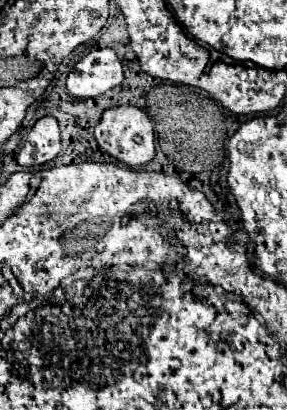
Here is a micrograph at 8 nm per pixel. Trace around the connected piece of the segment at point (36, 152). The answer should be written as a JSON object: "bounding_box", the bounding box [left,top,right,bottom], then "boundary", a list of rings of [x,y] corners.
{"bounding_box":[17,116,59,166],"boundary":[[[45,116],[31,128],[25,146],[17,154],[17,162],[21,166],[41,166],[45,162],[51,162],[59,154],[59,150],[59,124],[53,116]]]}

